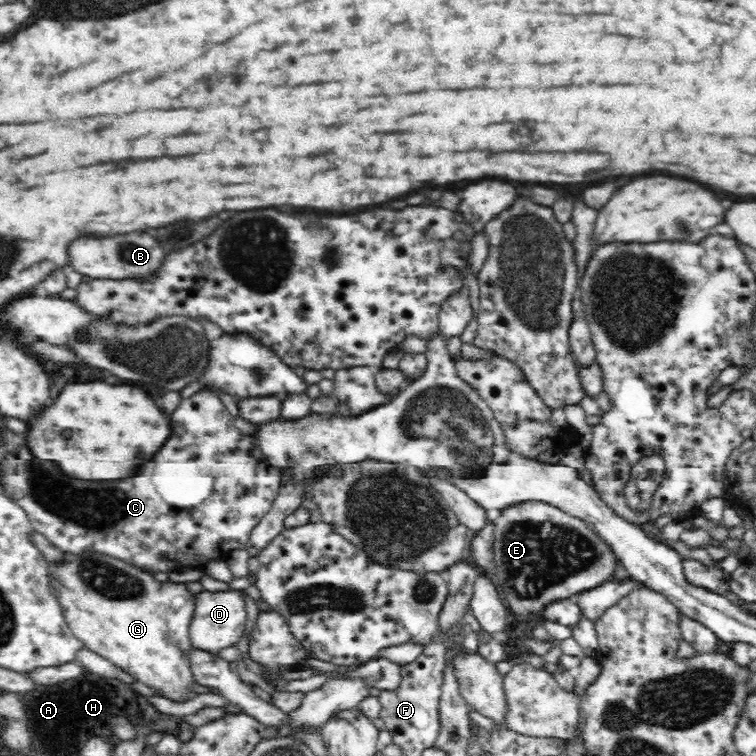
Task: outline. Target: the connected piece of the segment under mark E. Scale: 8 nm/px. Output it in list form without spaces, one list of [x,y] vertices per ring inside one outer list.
[[[528,501],[505,508],[494,521],[493,534],[496,572],[492,581],[506,598],[512,623],[536,622],[548,604],[604,584],[610,580],[616,567],[620,566],[609,544],[598,533],[592,532],[585,520],[548,503]]]

